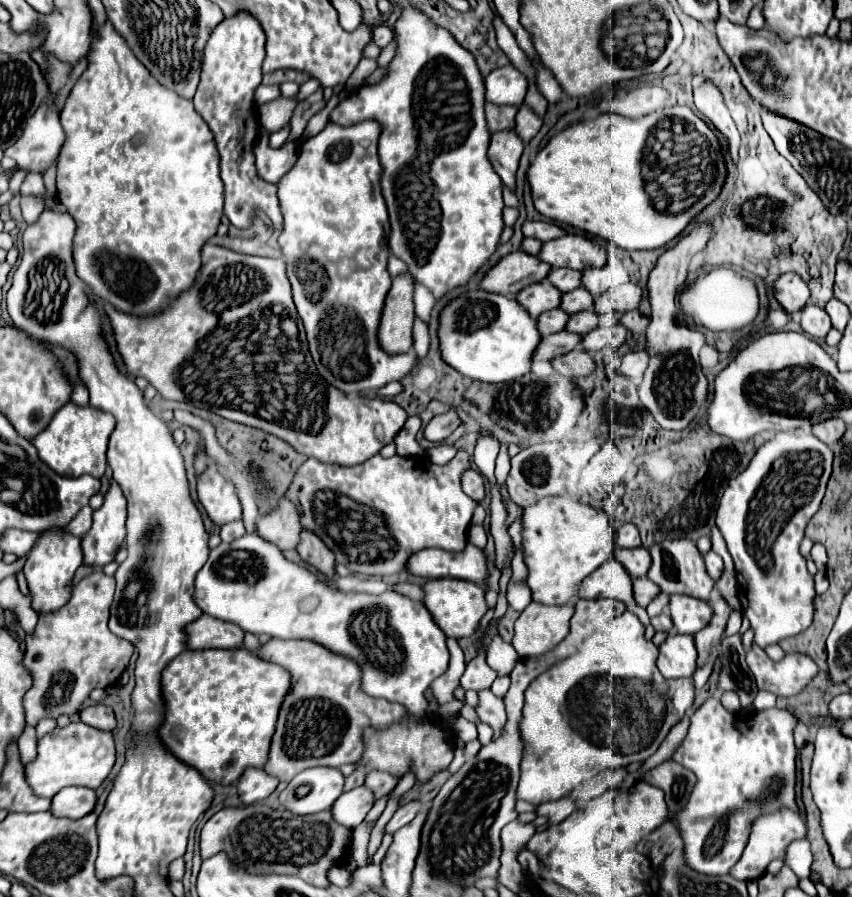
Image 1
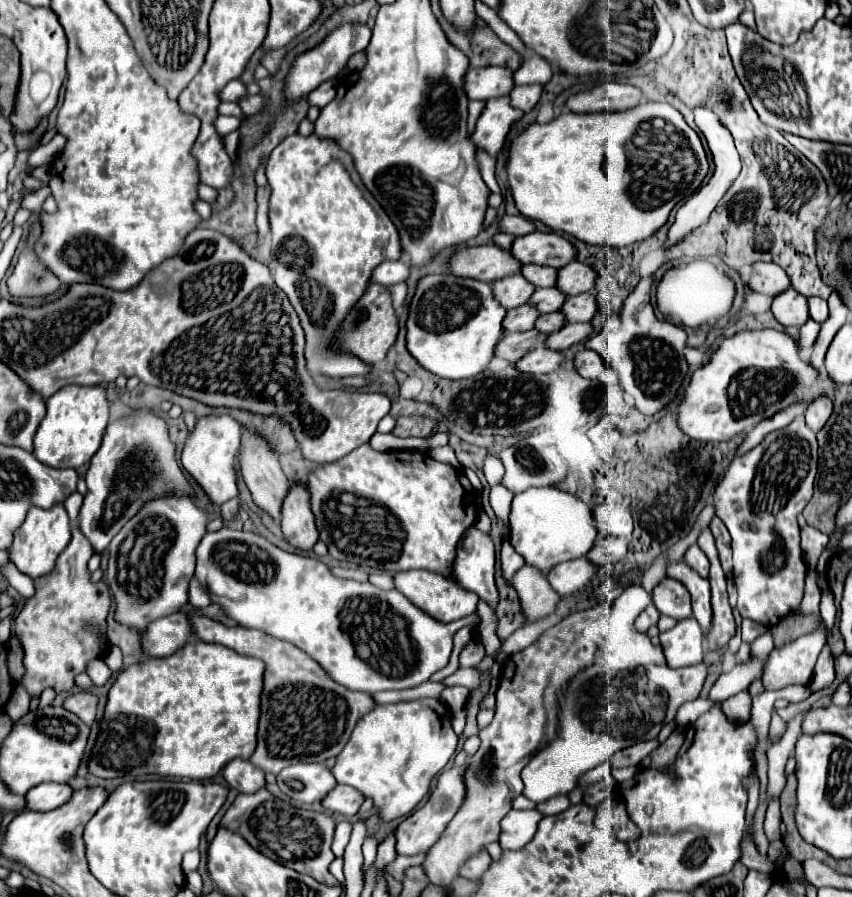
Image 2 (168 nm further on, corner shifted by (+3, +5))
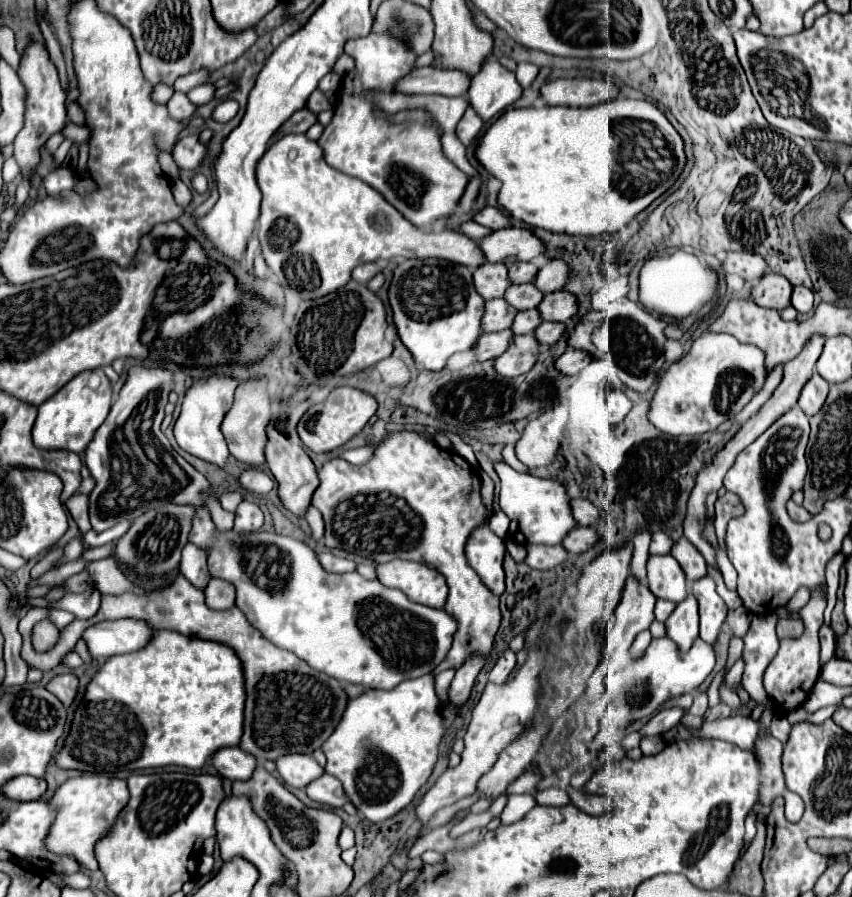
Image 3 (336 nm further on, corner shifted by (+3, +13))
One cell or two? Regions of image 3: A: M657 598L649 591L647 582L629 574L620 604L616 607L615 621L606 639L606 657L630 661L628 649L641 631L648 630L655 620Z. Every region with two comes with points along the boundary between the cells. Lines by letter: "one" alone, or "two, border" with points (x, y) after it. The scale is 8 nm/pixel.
A: one

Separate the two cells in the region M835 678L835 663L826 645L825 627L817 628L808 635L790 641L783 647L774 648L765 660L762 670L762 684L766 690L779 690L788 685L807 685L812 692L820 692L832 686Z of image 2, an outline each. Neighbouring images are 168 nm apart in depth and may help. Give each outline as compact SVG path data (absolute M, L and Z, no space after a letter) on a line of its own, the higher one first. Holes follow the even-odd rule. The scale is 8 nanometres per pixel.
M825 627L774 648L765 660L762 684L766 690L779 690L788 685L807 685L812 680L817 659L826 646Z
M827 645L821 651L816 666L813 671L813 677L809 683L810 691L820 692L824 688L832 686L835 678L835 663L831 656L831 651Z

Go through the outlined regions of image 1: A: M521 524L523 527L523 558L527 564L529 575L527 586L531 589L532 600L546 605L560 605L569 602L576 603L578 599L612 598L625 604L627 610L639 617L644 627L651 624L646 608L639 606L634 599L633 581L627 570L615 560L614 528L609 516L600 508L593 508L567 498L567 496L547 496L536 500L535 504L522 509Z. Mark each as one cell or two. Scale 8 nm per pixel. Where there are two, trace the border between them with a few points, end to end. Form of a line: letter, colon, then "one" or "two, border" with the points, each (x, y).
A: two, border (612, 557), (599, 567), (596, 567), (577, 584), (575, 595), (578, 598)

